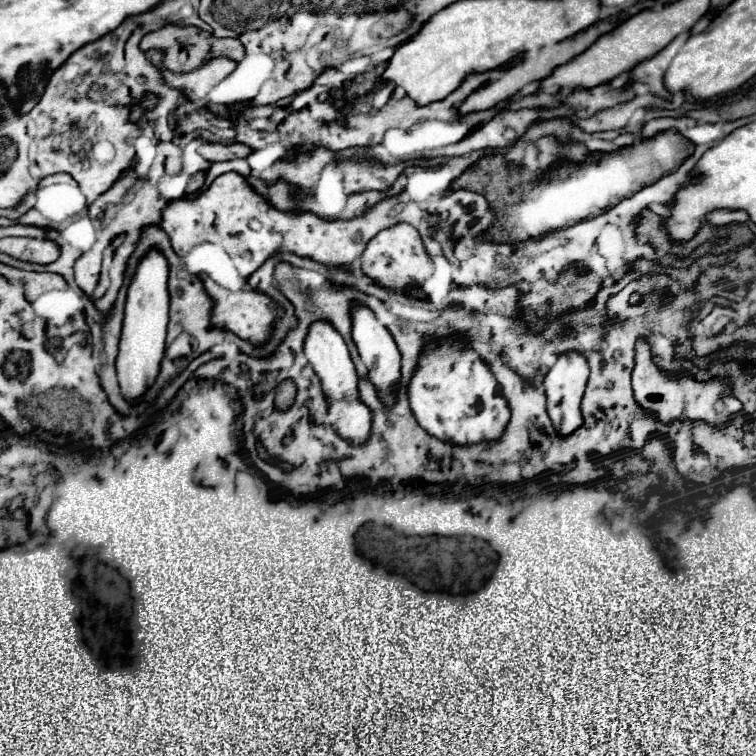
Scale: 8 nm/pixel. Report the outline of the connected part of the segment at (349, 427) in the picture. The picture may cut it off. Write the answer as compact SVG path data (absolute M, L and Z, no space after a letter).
M315 322L309 328L307 340L305 340L305 356L323 384L323 392L329 402L327 416L329 416L331 426L337 432L337 436L355 446L365 444L371 438L371 412L359 398L359 390L357 390L359 378L357 378L353 360L349 356L347 344L341 338L341 334L337 334L337 330L333 330L333 326L329 326L329 322Z

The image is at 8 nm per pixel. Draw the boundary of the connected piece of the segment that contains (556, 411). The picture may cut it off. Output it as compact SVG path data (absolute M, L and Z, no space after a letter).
M569 352L569 354L559 356L555 366L547 372L547 376L543 380L549 418L551 418L553 426L555 426L555 432L559 436L563 436L563 438L571 436L585 422L583 416L581 416L581 398L583 398L583 392L585 392L587 376L589 376L589 366L587 366L585 358L581 354L577 354L577 352Z

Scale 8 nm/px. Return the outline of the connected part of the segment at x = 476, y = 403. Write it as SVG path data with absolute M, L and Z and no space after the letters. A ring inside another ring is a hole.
M451 338L425 344L409 384L411 410L419 426L443 442L459 446L495 442L503 436L511 412L503 394L499 394L497 380L489 366L465 344L467 342L453 342Z

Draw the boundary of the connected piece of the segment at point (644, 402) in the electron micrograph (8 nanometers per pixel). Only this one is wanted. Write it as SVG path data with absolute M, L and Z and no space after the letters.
M641 338L637 340L635 346L635 370L633 370L633 392L635 392L635 400L637 404L653 414L659 422L669 424L675 420L701 420L705 424L723 428L729 424L733 414L739 414L743 410L741 402L737 398L731 396L731 388L721 382L721 380L709 380L709 382L697 382L691 376L681 376L681 378L671 378L669 374L665 374L663 370L657 370L657 366L651 360L651 350L649 344Z

